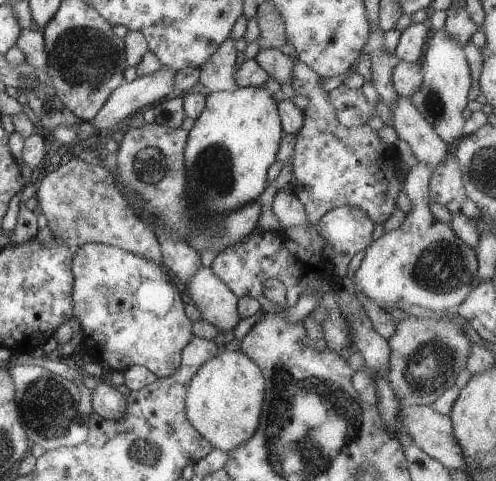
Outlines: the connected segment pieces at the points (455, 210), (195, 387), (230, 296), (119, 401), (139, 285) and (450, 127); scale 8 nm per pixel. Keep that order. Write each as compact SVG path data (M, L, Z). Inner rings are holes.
M453 149L446 154L444 166L436 169L428 182L429 198L440 206L448 208L451 214L464 214L470 220L480 219L478 206L468 198L458 160L454 158Z
M225 348L218 356L206 360L190 380L185 401L188 420L215 448L229 454L256 433L265 392L264 374L258 364L244 352Z
M201 265L186 287L203 320L230 336L241 320L237 310L239 298L214 274L212 266Z
M107 379L92 390L92 407L104 420L117 420L126 416L126 398Z
M87 243L76 250L72 272L75 277L73 286L74 317L78 319L82 326L81 331L84 333L82 345L88 354L98 362L106 362L110 369L114 371L122 370L125 372L130 366L141 365L148 368L157 378L170 377L178 371L181 366L181 354L184 346L194 337L194 332L192 331L193 322L186 316L186 306L182 301L182 294L174 282L175 278L167 269L163 266L158 266L152 260L146 260L146 258L142 258L138 254L132 254L132 252L121 250L116 246L103 243Z
M444 28L437 29L426 42L424 63L421 66L422 86L410 100L418 108L418 112L432 124L441 140L453 147L464 135L465 118L462 112L467 108L468 92L472 84L470 66L466 59L464 46L456 42L454 36L448 36Z

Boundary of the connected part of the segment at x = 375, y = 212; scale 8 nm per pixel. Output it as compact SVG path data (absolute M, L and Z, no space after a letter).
M294 60L292 88L296 95L306 96L310 105L304 110L304 126L298 134L292 156L293 197L304 205L307 223L313 226L324 214L349 205L364 210L375 224L383 224L398 208L398 194L407 189L399 162L396 162L395 169L390 168L386 159L387 146L370 126L347 128L338 122L328 92L320 86L320 78L310 66Z

